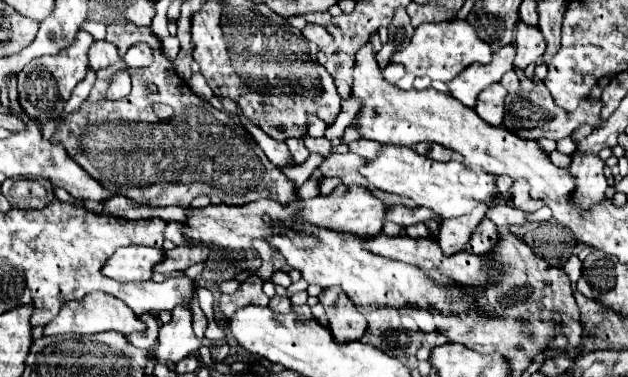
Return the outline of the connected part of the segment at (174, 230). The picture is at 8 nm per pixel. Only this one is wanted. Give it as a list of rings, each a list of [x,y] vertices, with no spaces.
[[[168,222],[164,236],[168,240],[172,240],[176,246],[178,244],[194,244],[192,240],[186,240],[186,236],[182,236],[182,224],[178,224],[178,222]]]

